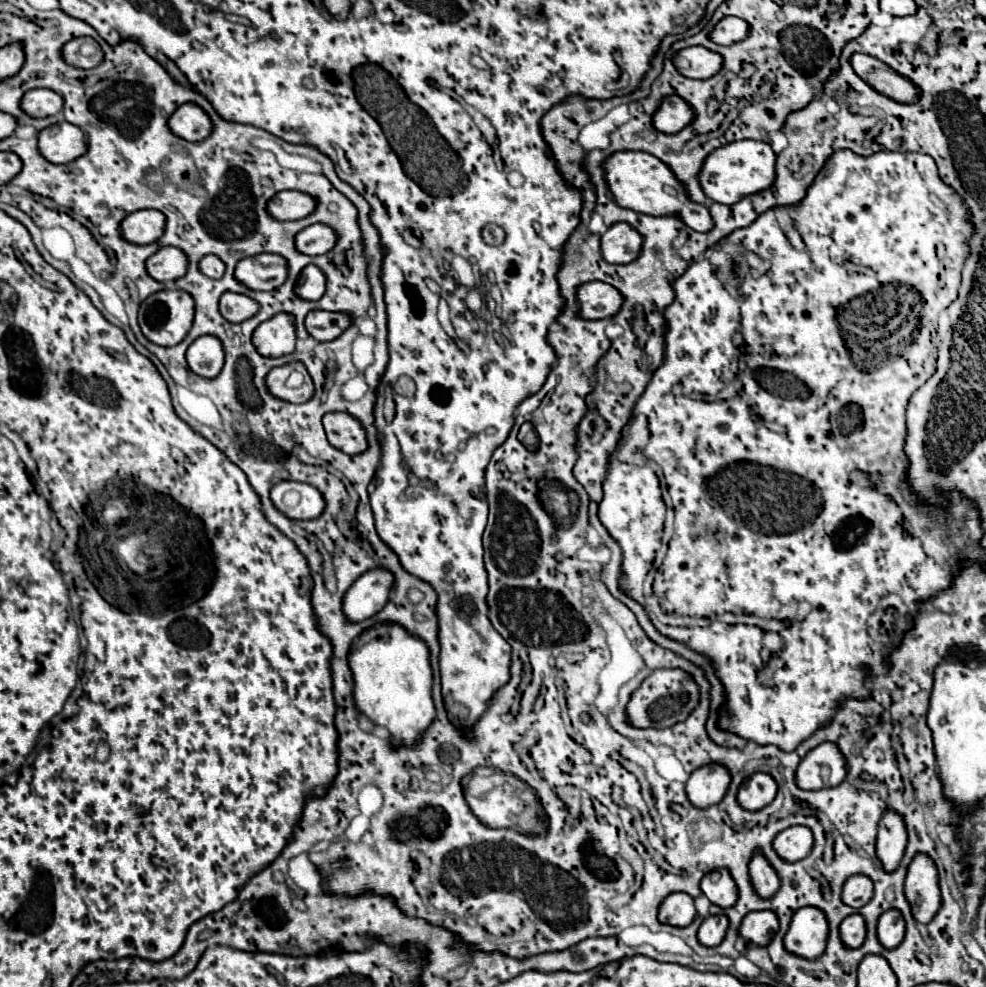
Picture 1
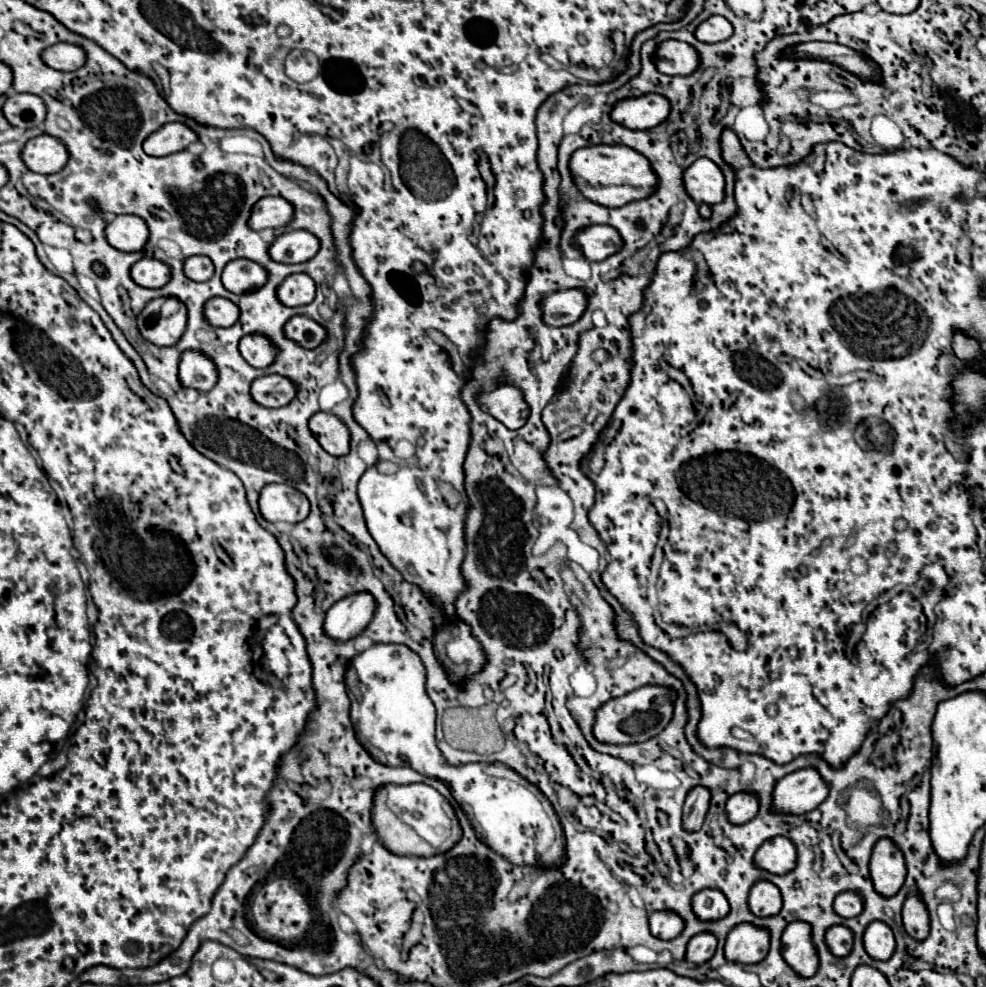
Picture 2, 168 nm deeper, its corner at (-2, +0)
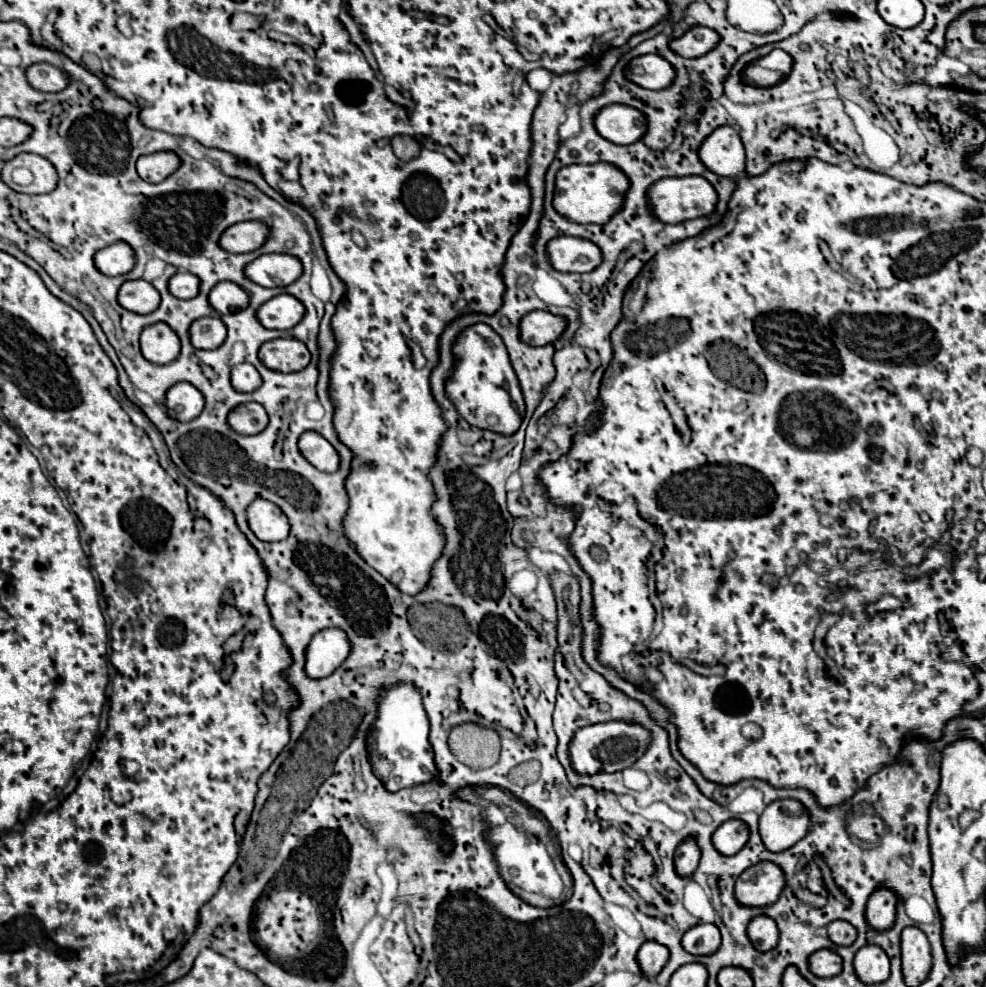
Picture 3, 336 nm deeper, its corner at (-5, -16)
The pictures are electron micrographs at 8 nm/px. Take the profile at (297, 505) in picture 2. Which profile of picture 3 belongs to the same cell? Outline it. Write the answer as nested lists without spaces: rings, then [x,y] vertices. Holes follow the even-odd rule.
[[[253,500],[247,508],[249,528],[263,542],[279,542],[285,540],[291,532],[291,524],[281,508],[269,500]]]

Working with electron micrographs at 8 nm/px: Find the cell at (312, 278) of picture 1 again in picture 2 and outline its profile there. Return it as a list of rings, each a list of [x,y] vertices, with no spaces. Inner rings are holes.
[[[290,274],[284,278],[284,282],[276,288],[276,298],[284,306],[304,306],[314,300],[316,286],[308,274]]]

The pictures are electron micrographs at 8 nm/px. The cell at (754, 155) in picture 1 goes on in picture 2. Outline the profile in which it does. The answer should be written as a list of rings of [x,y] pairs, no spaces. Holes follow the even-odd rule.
[[[698,158],[692,166],[688,166],[682,180],[688,196],[696,204],[712,206],[724,200],[724,176],[708,158]]]

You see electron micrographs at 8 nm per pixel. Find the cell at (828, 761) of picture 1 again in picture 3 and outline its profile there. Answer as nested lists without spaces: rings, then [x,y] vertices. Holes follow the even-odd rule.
[[[793,798],[771,802],[759,818],[759,834],[767,850],[781,852],[799,842],[811,826],[809,810]]]

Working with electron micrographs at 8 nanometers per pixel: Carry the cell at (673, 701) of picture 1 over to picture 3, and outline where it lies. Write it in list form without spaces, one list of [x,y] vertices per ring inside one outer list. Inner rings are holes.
[[[611,720],[601,724],[591,724],[575,732],[573,742],[569,746],[571,764],[579,774],[595,774],[595,772],[617,772],[627,766],[633,766],[649,748],[651,732],[637,722]]]

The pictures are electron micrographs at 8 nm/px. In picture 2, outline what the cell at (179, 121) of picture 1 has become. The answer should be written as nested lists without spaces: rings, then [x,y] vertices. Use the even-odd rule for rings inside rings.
[[[172,122],[172,124],[164,124],[164,128],[152,132],[152,136],[148,136],[142,144],[144,152],[148,156],[168,156],[172,152],[180,152],[184,150],[188,144],[196,142],[198,136],[184,124],[180,122]]]

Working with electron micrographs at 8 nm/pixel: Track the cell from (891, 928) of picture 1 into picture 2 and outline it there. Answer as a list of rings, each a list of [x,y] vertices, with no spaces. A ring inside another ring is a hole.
[[[872,922],[864,932],[864,950],[874,960],[888,960],[896,948],[894,934],[884,922]]]

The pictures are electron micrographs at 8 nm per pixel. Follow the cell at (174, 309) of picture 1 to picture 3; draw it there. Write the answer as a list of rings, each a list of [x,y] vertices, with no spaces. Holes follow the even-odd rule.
[[[157,322],[141,332],[141,352],[153,364],[169,364],[179,356],[181,340],[165,322]]]

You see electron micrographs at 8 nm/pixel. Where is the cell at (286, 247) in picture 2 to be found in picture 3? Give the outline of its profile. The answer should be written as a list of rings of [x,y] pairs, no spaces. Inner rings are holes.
[[[263,254],[247,266],[247,276],[265,286],[289,286],[303,274],[303,264],[291,254]]]

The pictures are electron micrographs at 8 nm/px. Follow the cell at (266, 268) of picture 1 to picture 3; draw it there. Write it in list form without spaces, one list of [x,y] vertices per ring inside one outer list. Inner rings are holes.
[[[219,282],[209,296],[211,306],[219,312],[219,314],[231,314],[237,310],[247,308],[249,304],[249,294],[239,286],[239,284],[231,284],[231,282]]]

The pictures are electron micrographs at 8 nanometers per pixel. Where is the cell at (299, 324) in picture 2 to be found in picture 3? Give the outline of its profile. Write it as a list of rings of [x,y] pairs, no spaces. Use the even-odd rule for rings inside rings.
[[[277,338],[261,346],[259,358],[267,368],[279,372],[297,372],[311,362],[309,348],[297,338]]]

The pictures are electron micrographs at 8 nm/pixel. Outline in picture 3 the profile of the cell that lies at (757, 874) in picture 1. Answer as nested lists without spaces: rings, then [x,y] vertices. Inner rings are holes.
[[[761,914],[761,916],[755,916],[751,922],[749,922],[749,928],[747,928],[747,934],[753,942],[753,946],[761,952],[765,950],[771,950],[777,940],[779,940],[779,930],[777,930],[777,924],[773,918]]]

